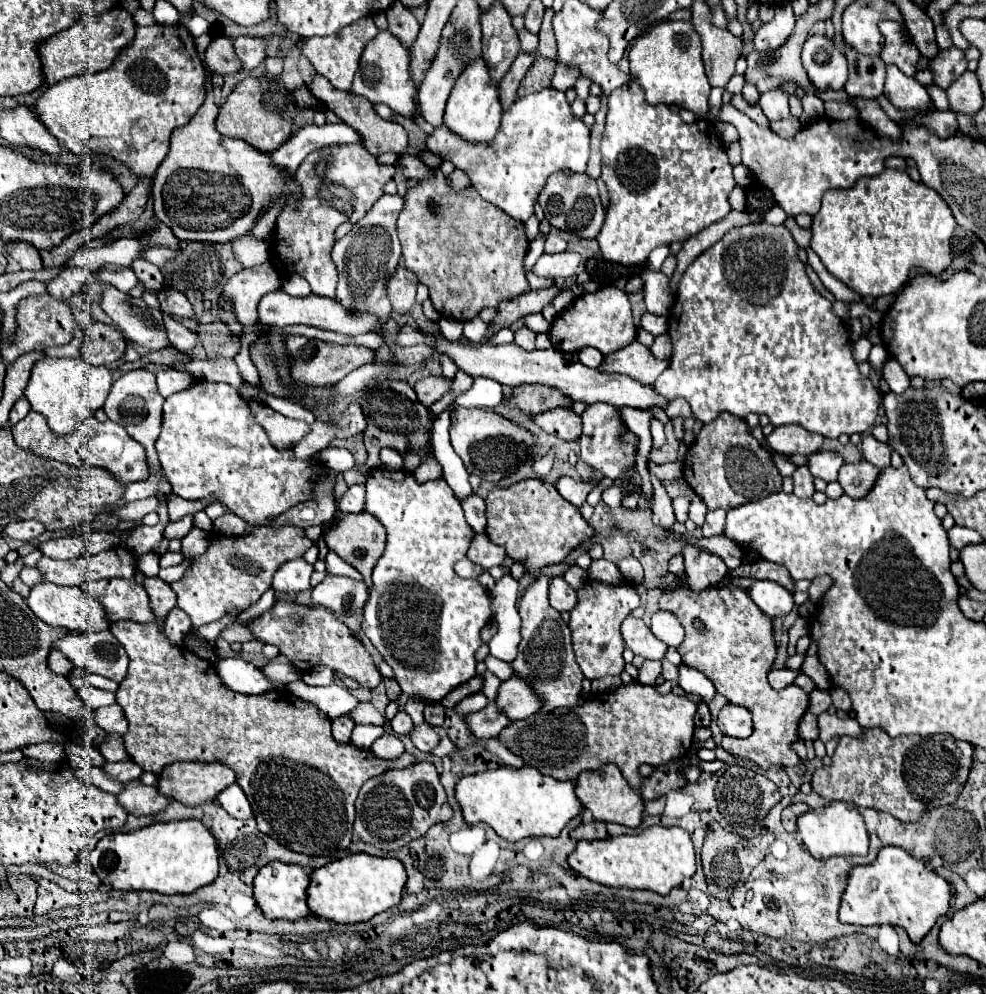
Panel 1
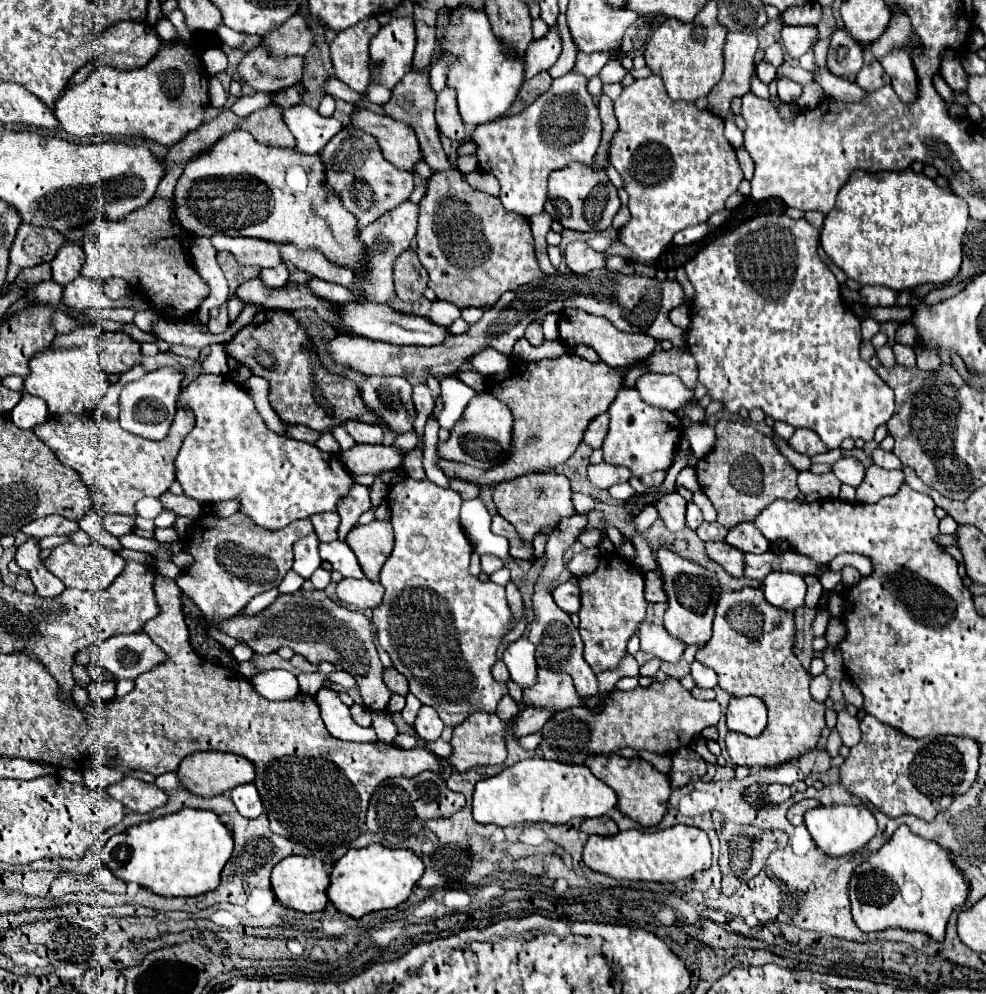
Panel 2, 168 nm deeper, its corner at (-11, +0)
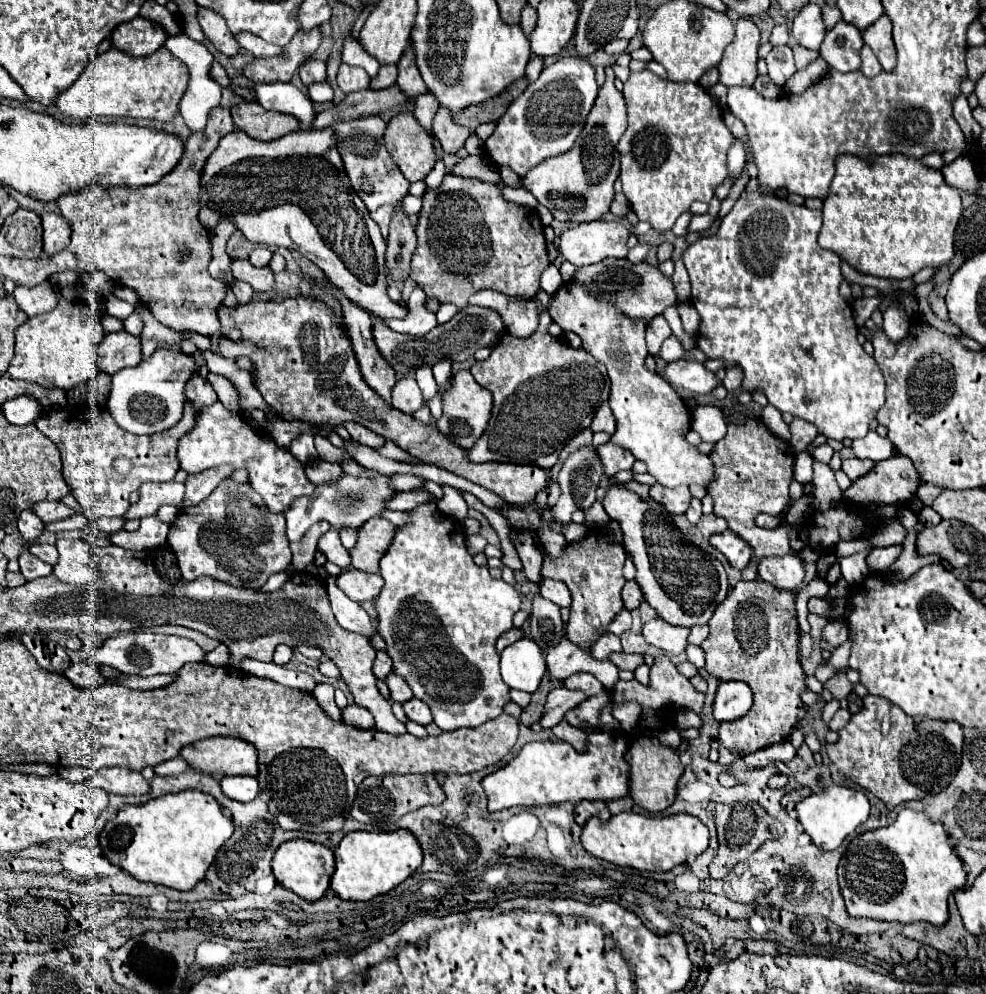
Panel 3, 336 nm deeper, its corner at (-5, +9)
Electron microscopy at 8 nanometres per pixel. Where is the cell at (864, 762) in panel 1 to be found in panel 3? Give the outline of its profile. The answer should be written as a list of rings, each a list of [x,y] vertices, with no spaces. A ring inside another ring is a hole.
[[[867,694],[863,698],[863,708],[851,716],[849,724],[839,732],[839,740],[835,744],[827,744],[827,756],[837,766],[837,770],[851,782],[857,782],[861,788],[869,790],[873,796],[885,802],[889,810],[907,800],[923,800],[931,794],[937,794],[945,788],[949,776],[953,776],[961,764],[963,754],[963,728],[957,722],[941,722],[941,720],[925,720],[917,726],[913,718],[909,718],[897,706],[889,706],[883,698]]]

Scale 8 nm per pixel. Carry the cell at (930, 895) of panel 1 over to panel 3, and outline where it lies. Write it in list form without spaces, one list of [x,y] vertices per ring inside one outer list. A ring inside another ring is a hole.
[[[903,808],[891,826],[865,832],[851,842],[849,852],[845,850],[839,862],[839,886],[845,898],[847,912],[853,918],[889,920],[901,924],[929,922],[933,926],[941,926],[949,918],[947,898],[953,890],[965,886],[965,872],[959,856],[949,844],[949,836],[943,830],[943,824],[931,822],[921,812]]]

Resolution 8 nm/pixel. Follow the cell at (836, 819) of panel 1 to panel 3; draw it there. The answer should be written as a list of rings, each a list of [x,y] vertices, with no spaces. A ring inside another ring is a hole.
[[[831,786],[821,794],[811,794],[809,798],[801,800],[797,806],[797,816],[805,832],[811,836],[815,846],[821,850],[835,850],[849,834],[857,830],[869,818],[869,800],[863,792],[847,788],[847,786]]]

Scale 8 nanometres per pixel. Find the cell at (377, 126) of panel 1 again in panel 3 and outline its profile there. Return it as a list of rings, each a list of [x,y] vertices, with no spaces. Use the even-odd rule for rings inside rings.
[[[401,112],[387,122],[385,146],[409,182],[423,180],[435,166],[431,134],[417,124],[411,112]]]

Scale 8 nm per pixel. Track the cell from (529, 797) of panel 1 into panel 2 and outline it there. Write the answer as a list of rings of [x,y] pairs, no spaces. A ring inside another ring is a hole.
[[[533,757],[507,767],[499,775],[479,781],[473,795],[473,817],[477,823],[493,823],[499,827],[539,821],[561,825],[573,817],[601,817],[615,805],[617,793],[611,787],[603,787],[587,765],[567,767],[559,761]]]

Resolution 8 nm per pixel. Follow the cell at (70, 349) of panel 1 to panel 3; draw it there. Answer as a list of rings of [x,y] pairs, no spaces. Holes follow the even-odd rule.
[[[43,282],[41,286],[35,286],[35,288],[17,286],[13,292],[13,298],[27,316],[45,314],[45,312],[51,312],[53,306],[57,306],[57,294],[49,282]]]

